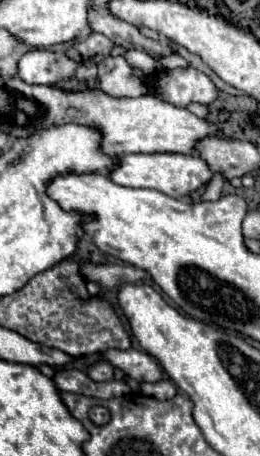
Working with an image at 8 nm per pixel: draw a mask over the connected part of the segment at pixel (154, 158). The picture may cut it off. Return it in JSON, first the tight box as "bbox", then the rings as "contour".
{"bbox":[109,154,213,198],"contour":[[[125,154],[121,158],[121,166],[117,166],[109,178],[119,186],[131,188],[153,188],[171,198],[189,198],[201,186],[205,186],[213,172],[209,170],[207,162],[199,156],[185,156],[185,154]]]}

